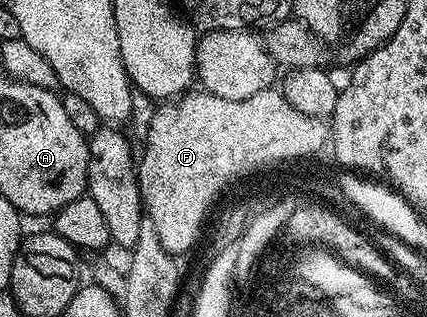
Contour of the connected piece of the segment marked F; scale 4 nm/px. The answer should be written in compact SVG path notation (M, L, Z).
M263 88L262 95L256 95L247 101L243 101L243 103L232 103L232 100L226 100L204 91L193 92L194 91L185 93L179 98L164 102L152 112L145 129L147 130L147 143L143 155L140 154L137 165L139 192L143 198L143 205L146 214L149 216L149 222L153 225L153 229L157 229L157 237L161 237L161 245L164 249L170 251L171 254L176 257L182 256L182 251L189 250L191 246L196 246L196 243L199 241L199 238L195 235L196 224L199 224L199 220L202 218L208 218L209 214L205 211L207 199L211 199L211 191L219 191L219 183L223 183L223 179L227 179L227 175L235 175L235 171L253 171L253 169L263 167L263 165L267 165L267 163L271 164L271 161L275 161L275 159L289 157L289 155L310 153L310 155L314 156L318 154L318 150L322 146L326 146L329 139L328 124L320 116L305 115L299 110L293 109L293 107L289 105L287 99L284 98L282 92L276 88Z

